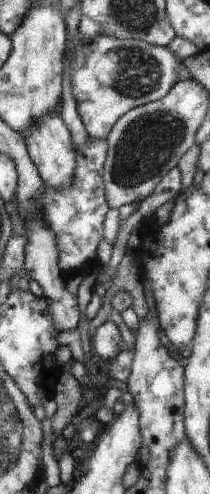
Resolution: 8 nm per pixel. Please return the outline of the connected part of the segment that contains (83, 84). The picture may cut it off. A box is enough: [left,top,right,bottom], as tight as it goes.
[70,34,181,141]

